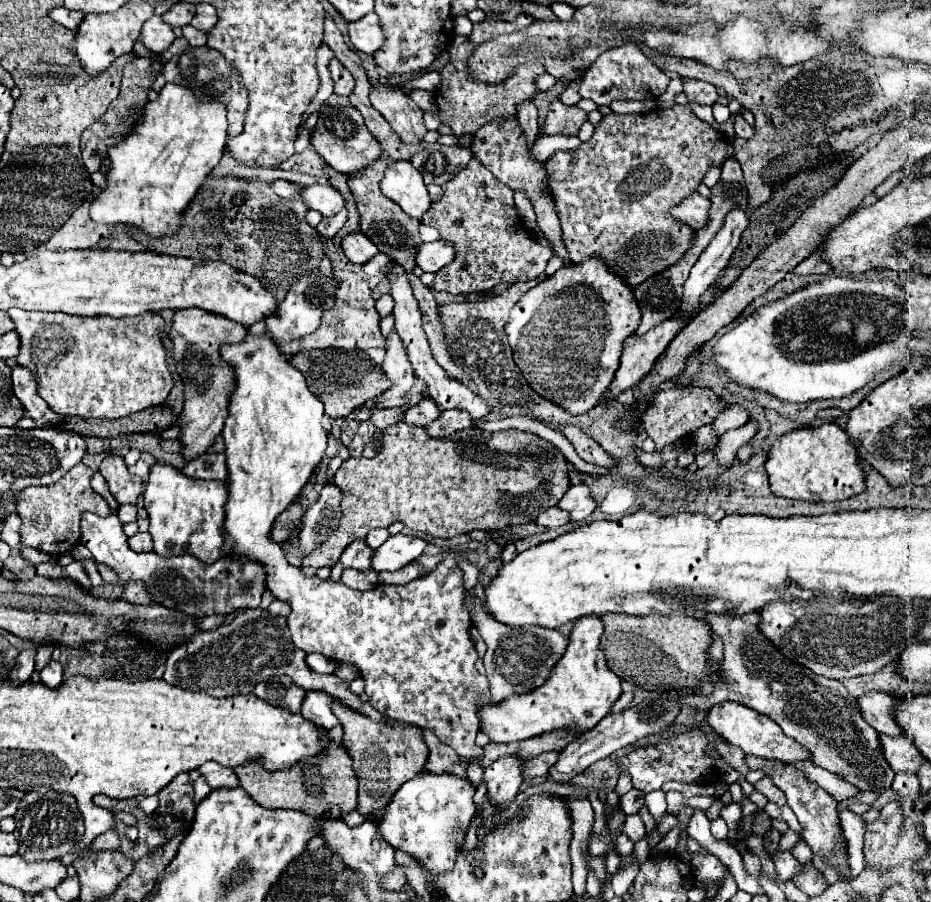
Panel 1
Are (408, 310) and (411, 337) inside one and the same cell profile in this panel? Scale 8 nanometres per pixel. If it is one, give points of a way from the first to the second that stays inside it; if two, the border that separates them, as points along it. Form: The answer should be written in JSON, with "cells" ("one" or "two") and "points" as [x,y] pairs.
{"cells":"one","points":[[409,324]]}

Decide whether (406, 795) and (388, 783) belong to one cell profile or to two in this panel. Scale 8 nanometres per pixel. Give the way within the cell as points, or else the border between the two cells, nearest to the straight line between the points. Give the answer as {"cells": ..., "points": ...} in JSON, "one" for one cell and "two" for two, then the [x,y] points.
{"cells":"two","points":[[374,821],[375,816],[379,815],[381,810],[390,802],[392,795],[406,781],[413,779],[418,774]]}

